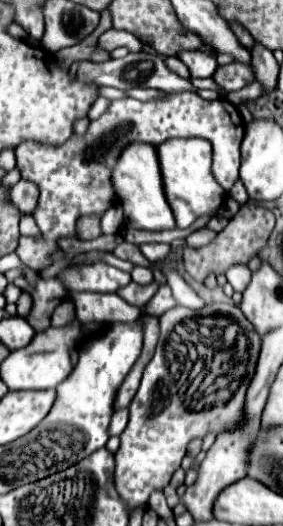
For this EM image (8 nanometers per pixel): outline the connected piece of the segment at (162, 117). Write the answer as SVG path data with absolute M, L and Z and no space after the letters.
M188 91L186 93L166 93L164 97L152 99L152 101L138 101L138 99L130 99L130 97L114 99L114 101L110 101L108 109L96 121L90 121L90 127L84 135L72 135L62 145L48 145L48 143L36 143L36 141L20 143L16 147L16 161L22 171L22 177L38 183L38 187L40 187L40 199L38 199L38 205L34 211L34 219L36 219L36 225L40 227L40 235L38 237L24 237L24 235L20 237L16 253L22 259L22 263L34 271L42 271L42 269L50 267L52 257L60 251L58 241L62 237L76 239L76 221L80 217L104 215L110 207L114 207L118 203L118 197L116 197L114 185L112 185L112 169L114 169L118 157L122 155L124 147L128 147L130 143L136 143L136 141L156 147L156 143L164 143L164 141L176 139L176 137L204 137L204 139L208 139L214 147L216 181L222 183L222 187L226 191L230 191L230 187L238 179L240 143L244 139L244 121L242 121L238 107L232 105L228 99L206 101L206 99L198 97L196 93L188 93Z

